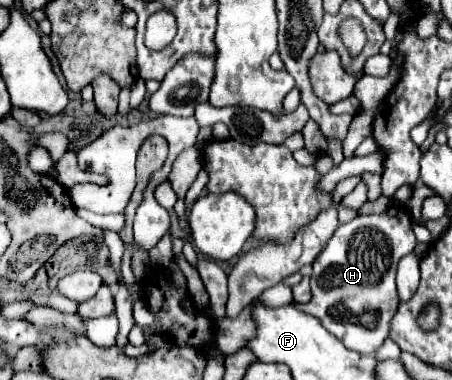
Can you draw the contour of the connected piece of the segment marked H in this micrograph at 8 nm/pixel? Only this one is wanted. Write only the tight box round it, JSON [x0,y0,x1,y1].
[296,203,414,355]

